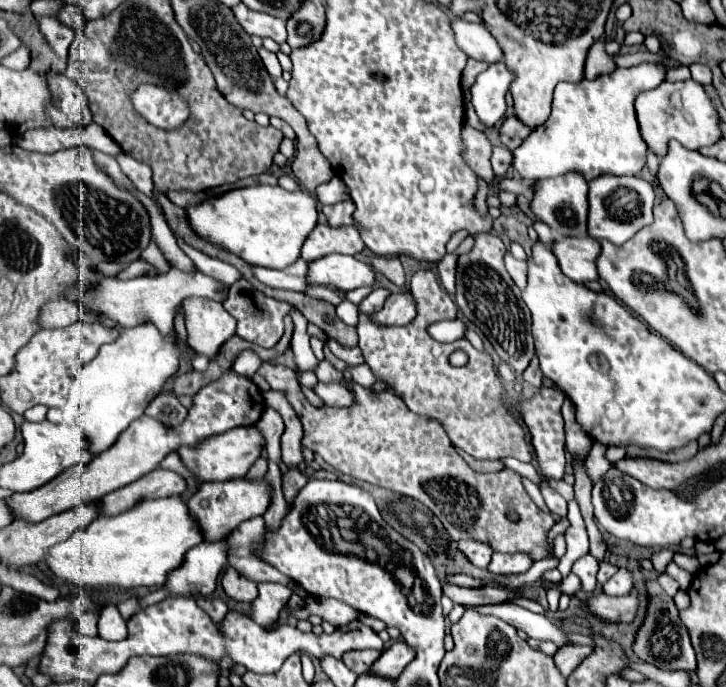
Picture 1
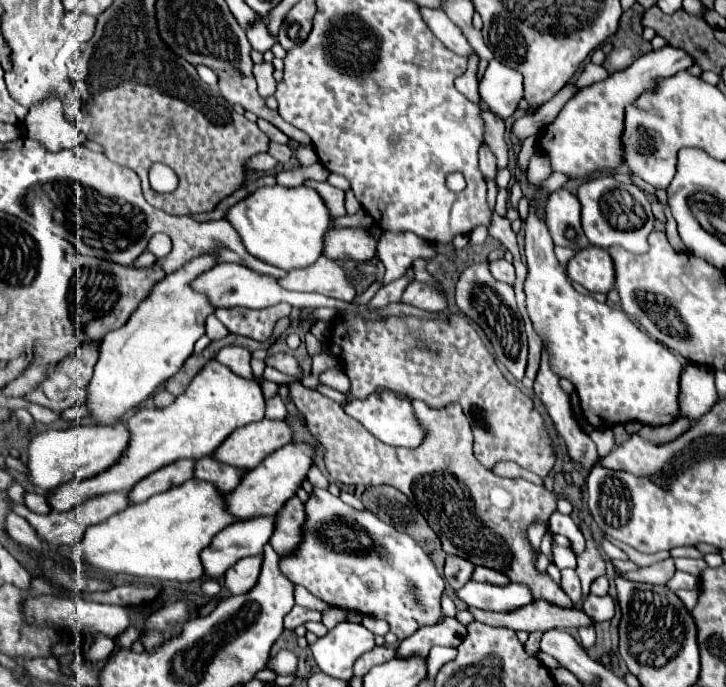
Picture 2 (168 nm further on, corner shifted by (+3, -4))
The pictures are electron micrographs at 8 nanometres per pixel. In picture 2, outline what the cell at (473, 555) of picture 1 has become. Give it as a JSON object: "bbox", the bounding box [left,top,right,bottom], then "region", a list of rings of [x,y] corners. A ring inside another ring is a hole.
{"bbox":[444,555,474,589],"region":[[[448,555],[446,565],[444,565],[444,579],[452,589],[460,589],[470,581],[470,575],[474,571],[474,565],[466,559]]]}

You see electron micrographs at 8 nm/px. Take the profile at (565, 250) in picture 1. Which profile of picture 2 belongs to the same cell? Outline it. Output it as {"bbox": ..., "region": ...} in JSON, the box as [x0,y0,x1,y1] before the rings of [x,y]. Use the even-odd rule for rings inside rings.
{"bbox":[566,247,616,293],"region":[[[586,247],[578,251],[566,265],[568,277],[588,291],[608,293],[616,283],[616,269],[610,253],[600,247]]]}

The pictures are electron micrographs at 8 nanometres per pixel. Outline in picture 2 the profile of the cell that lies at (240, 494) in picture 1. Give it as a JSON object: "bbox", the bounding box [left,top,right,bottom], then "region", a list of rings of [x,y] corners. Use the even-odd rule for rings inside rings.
{"bbox":[228,443,314,517],"region":[[[288,443],[282,449],[270,453],[258,467],[250,469],[240,485],[228,493],[228,509],[236,517],[258,517],[258,515],[276,515],[284,503],[296,495],[302,487],[302,481],[308,477],[310,467],[314,465],[314,447],[308,443]]]}

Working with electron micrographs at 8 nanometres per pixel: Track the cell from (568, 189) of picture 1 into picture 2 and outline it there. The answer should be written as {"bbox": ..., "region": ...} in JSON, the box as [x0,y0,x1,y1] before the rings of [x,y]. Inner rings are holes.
{"bbox":[546,189,590,251],"region":[[[566,189],[554,191],[550,195],[546,203],[546,223],[556,245],[570,247],[574,251],[580,251],[590,245],[580,225],[580,203]]]}

